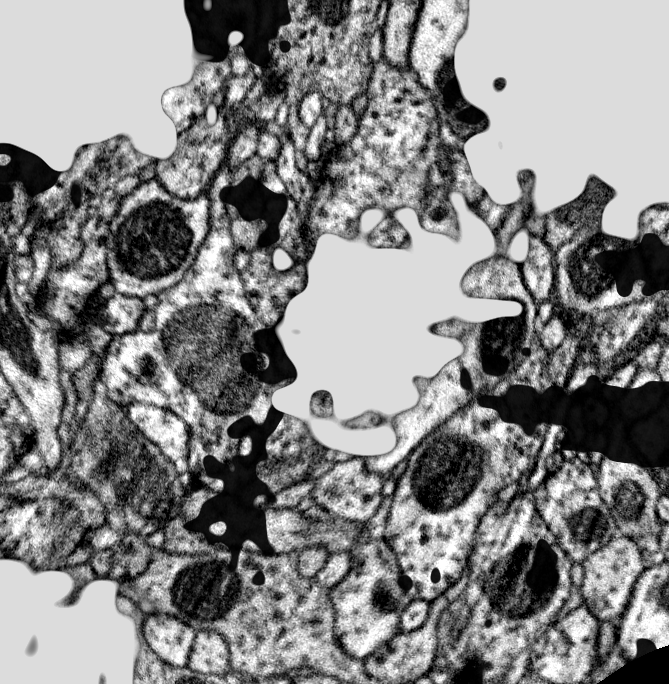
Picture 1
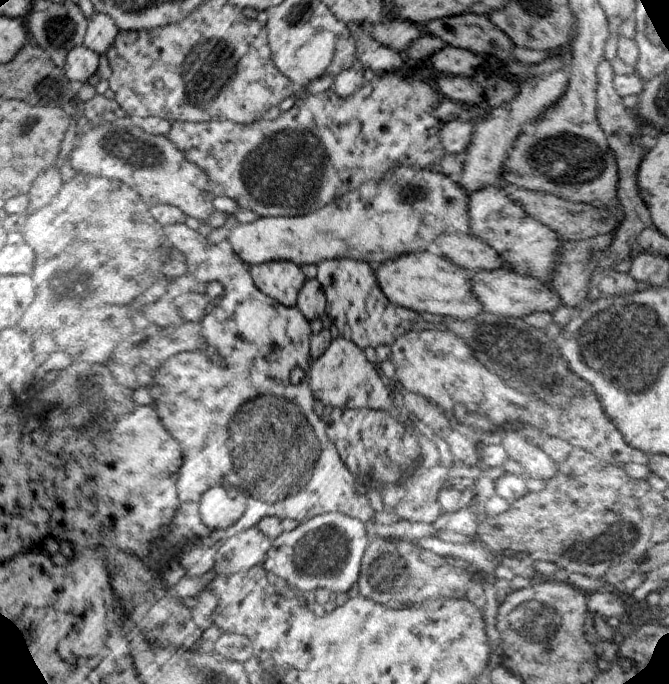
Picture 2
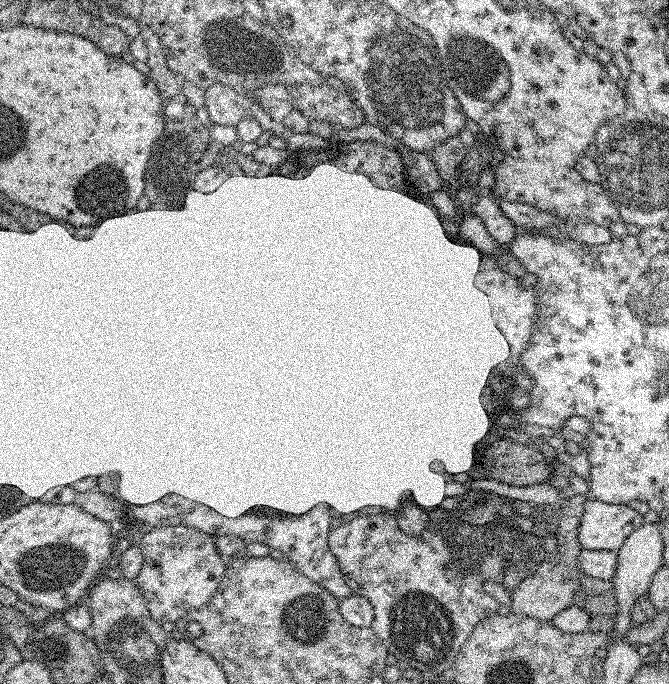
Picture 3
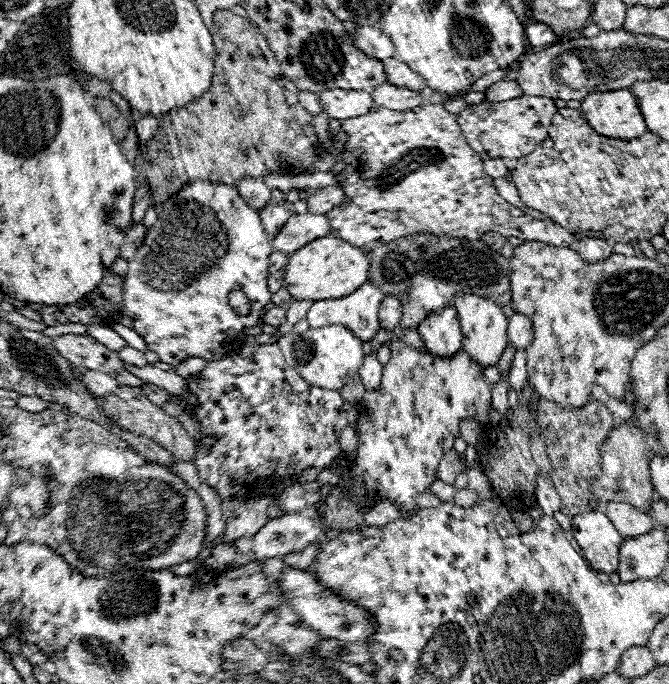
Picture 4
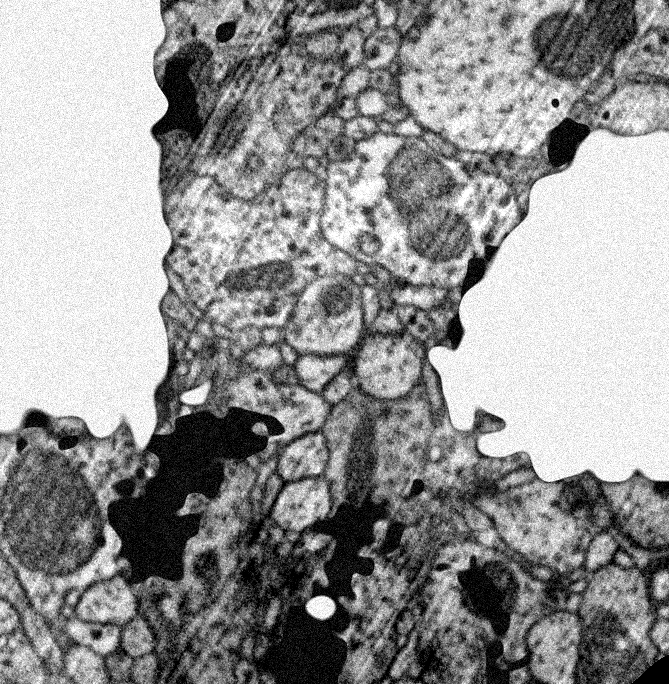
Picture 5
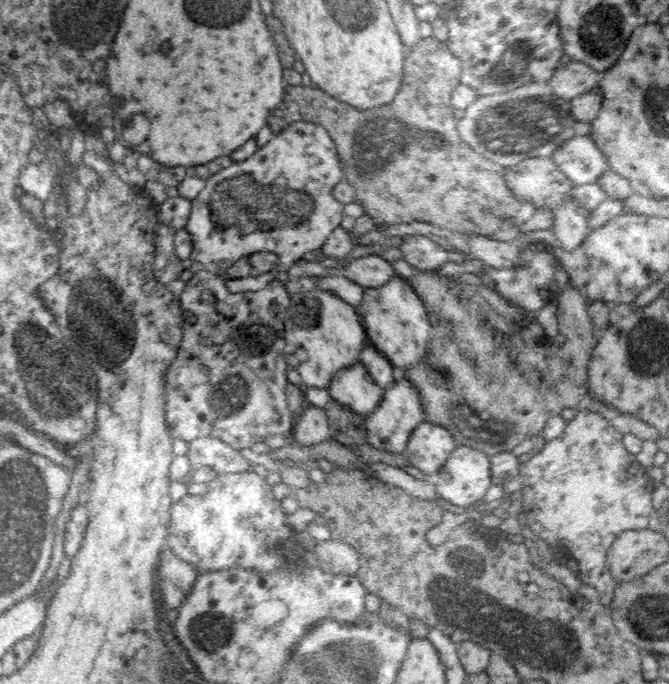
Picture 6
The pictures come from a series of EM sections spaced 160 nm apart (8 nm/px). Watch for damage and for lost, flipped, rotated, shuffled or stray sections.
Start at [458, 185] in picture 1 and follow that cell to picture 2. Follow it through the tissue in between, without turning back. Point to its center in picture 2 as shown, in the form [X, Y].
[512, 293]

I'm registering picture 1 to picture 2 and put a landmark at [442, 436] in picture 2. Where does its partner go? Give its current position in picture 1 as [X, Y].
[314, 197]

